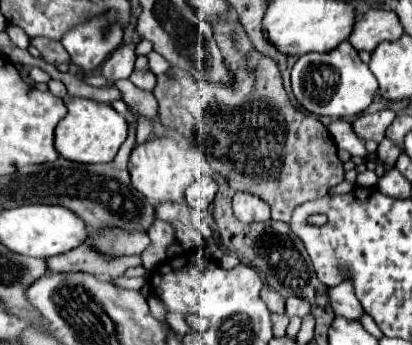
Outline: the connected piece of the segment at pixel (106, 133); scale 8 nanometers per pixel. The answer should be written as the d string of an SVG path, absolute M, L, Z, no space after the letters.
M66 96L64 102L68 114L58 122L54 130L54 146L58 154L70 158L72 162L82 162L82 164L100 164L114 160L114 154L128 136L126 120L110 104L104 102L74 98L74 96Z

